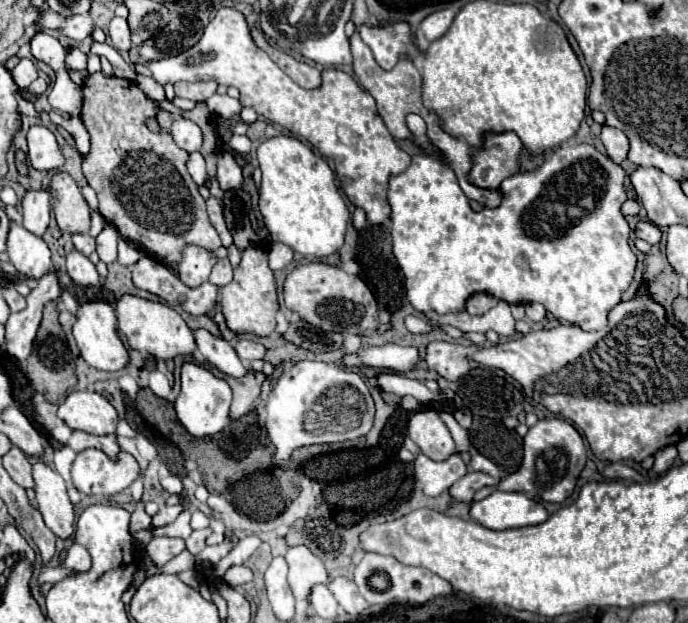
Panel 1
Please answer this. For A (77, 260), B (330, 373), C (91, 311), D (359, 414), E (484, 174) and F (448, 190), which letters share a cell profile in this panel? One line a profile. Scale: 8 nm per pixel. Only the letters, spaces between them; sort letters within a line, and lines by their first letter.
A
B D
C
E
F

